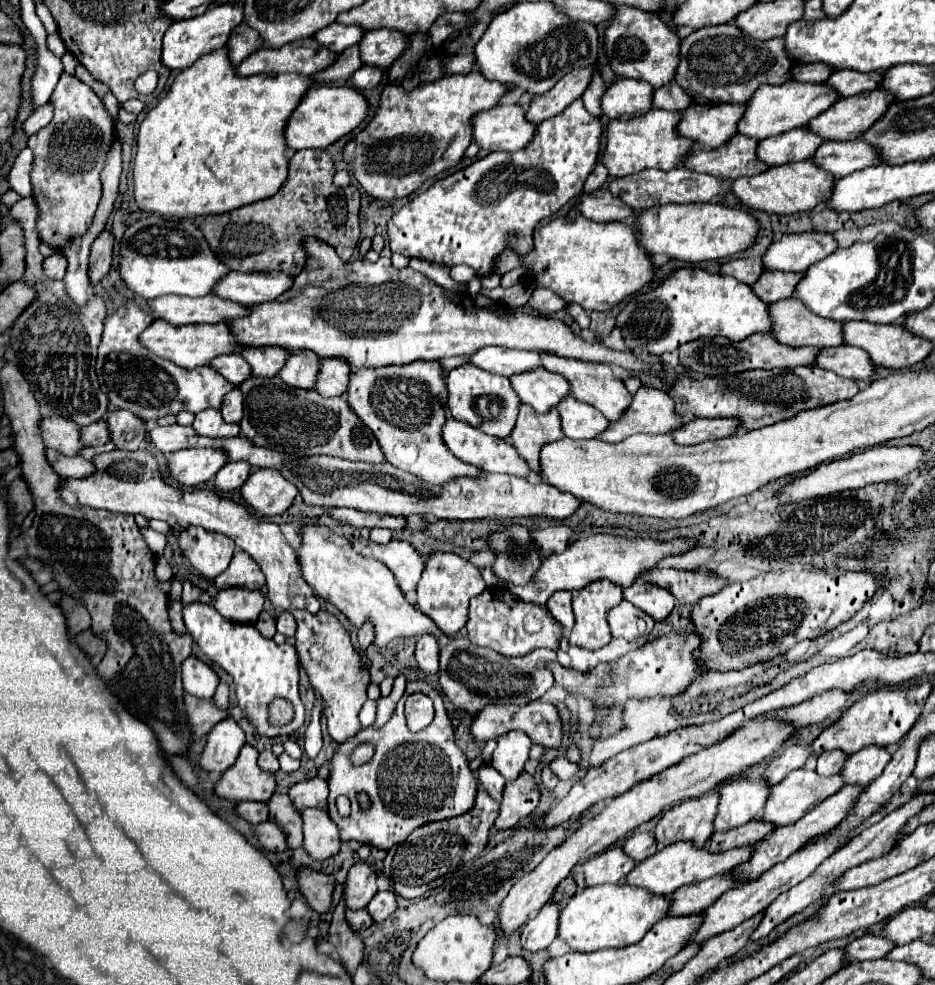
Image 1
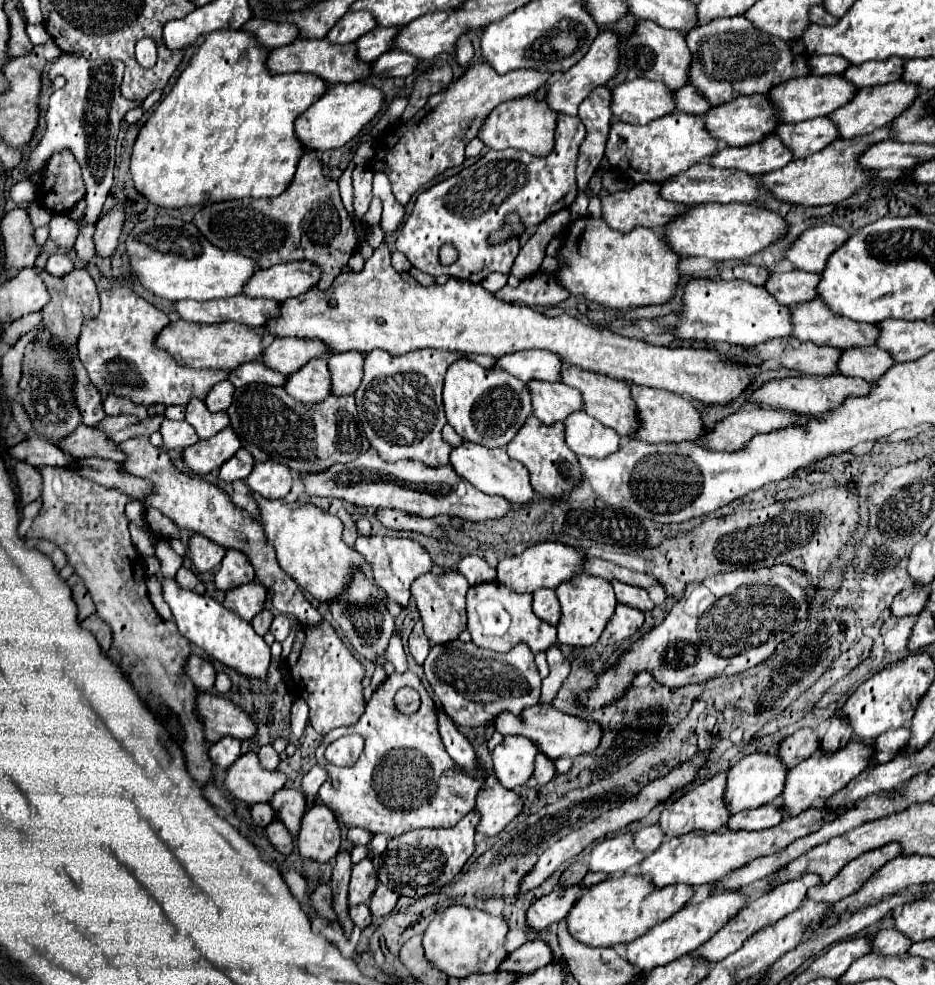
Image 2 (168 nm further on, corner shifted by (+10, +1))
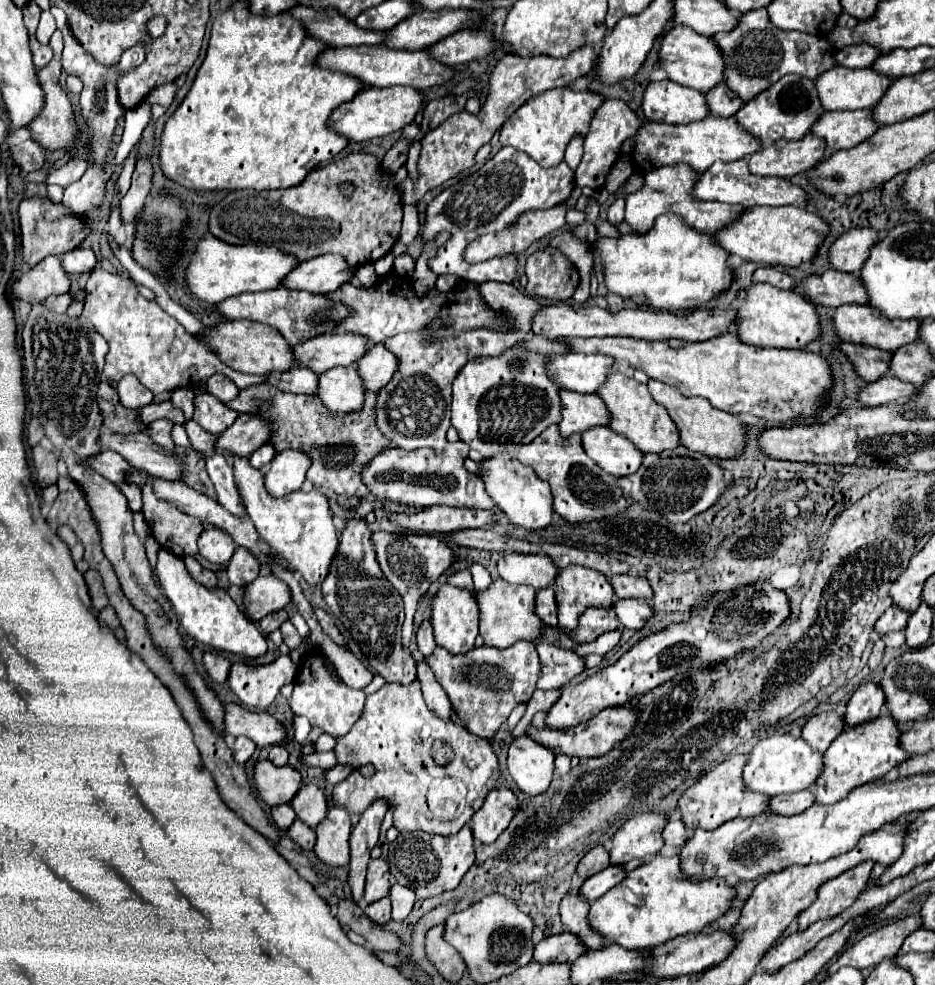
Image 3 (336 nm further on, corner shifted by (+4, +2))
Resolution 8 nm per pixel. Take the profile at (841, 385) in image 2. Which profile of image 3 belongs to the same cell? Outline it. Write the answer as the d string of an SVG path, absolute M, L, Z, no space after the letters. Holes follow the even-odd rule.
M882 376L876 382L868 382L858 392L858 402L862 406L880 406L888 402L902 402L908 400L916 392L914 384L900 382L892 376Z

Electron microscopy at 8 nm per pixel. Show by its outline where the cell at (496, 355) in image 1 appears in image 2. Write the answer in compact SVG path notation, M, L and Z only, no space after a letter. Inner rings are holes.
M522 351L522 353L510 353L506 357L500 357L498 363L502 369L514 373L514 377L528 381L562 381L560 373L564 369L564 361L550 351Z

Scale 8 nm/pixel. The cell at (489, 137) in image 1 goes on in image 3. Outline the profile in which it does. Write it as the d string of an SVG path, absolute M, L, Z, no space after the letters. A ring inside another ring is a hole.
M568 88L548 90L524 102L500 128L500 144L512 146L532 156L540 166L550 168L564 160L566 144L574 134L586 134L592 114L602 104L602 98L592 92L574 92Z

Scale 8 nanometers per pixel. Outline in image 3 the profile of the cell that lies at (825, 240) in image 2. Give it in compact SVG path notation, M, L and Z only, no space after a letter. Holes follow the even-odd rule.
M850 228L840 234L828 252L828 262L842 272L856 272L868 258L868 250L876 244L878 232L870 228Z

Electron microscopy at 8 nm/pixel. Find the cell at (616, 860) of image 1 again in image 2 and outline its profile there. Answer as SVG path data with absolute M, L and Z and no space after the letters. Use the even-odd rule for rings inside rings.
M620 833L614 837L602 839L590 855L590 871L606 873L626 873L628 869L640 865L644 855L634 847L634 833Z

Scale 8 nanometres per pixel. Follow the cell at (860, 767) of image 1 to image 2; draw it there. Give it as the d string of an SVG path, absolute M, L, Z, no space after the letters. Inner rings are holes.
M906 727L890 731L890 733L882 733L874 743L876 745L874 763L892 761L906 747L908 741L910 741L910 729L906 729Z

